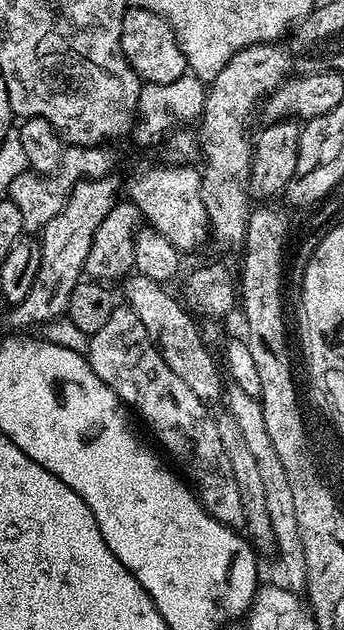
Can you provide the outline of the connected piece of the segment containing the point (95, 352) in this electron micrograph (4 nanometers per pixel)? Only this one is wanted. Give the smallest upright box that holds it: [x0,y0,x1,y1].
[86,306,246,530]

